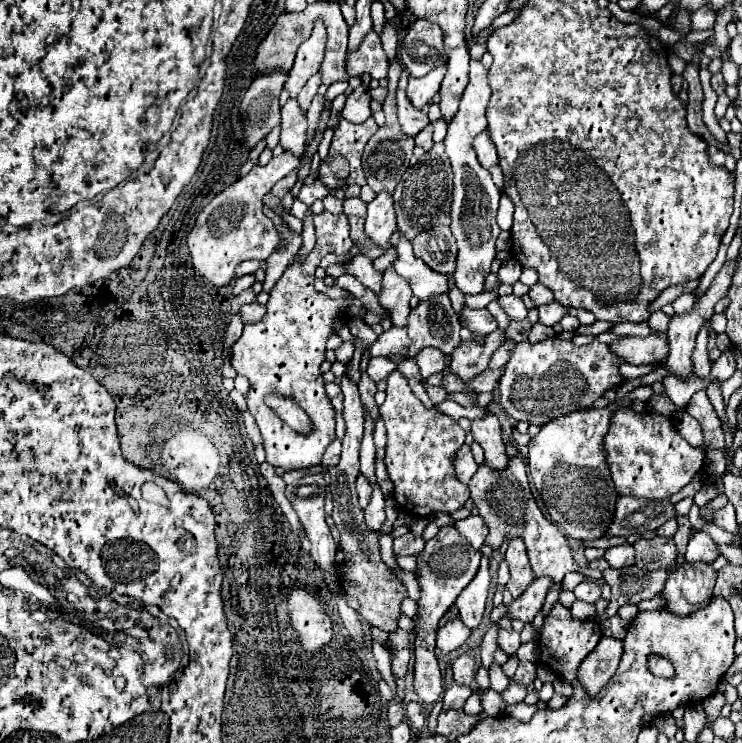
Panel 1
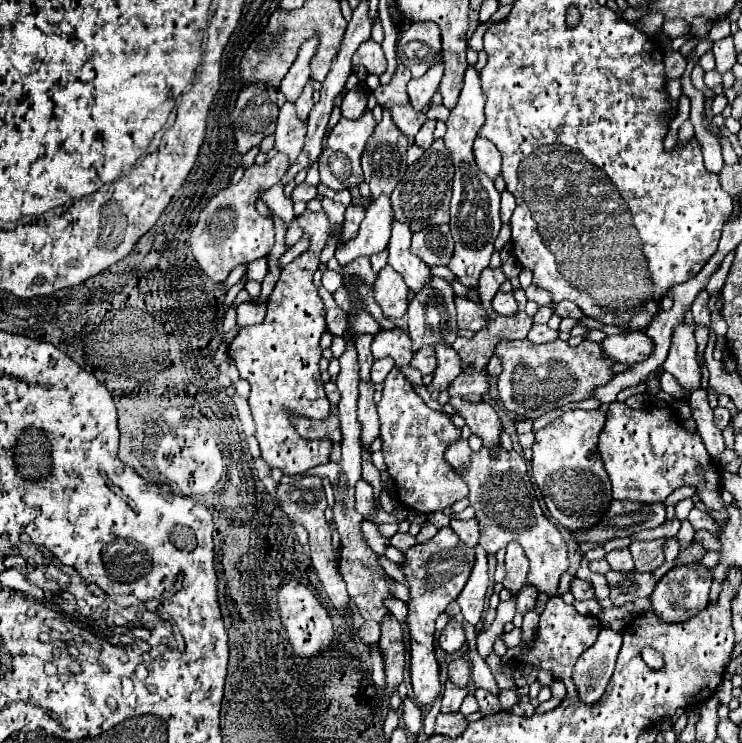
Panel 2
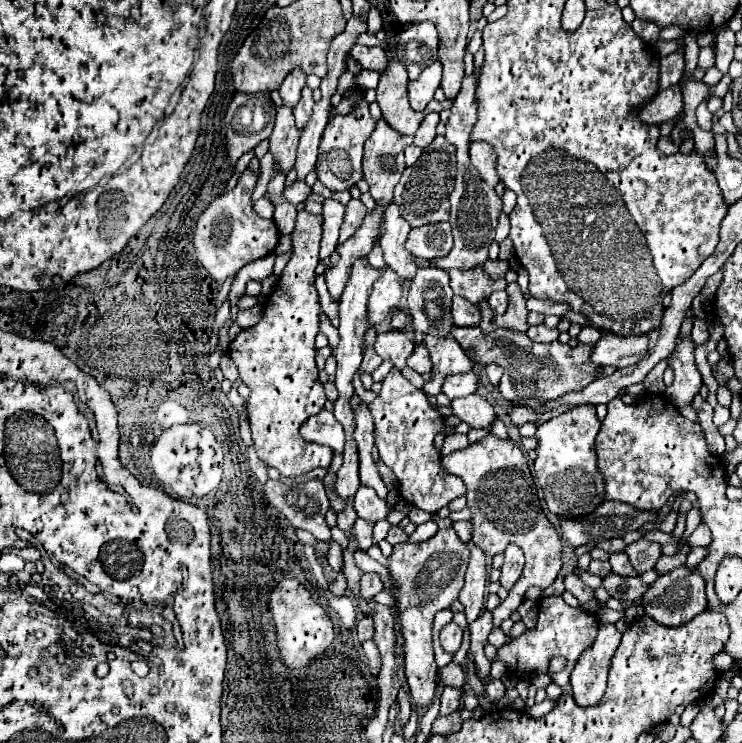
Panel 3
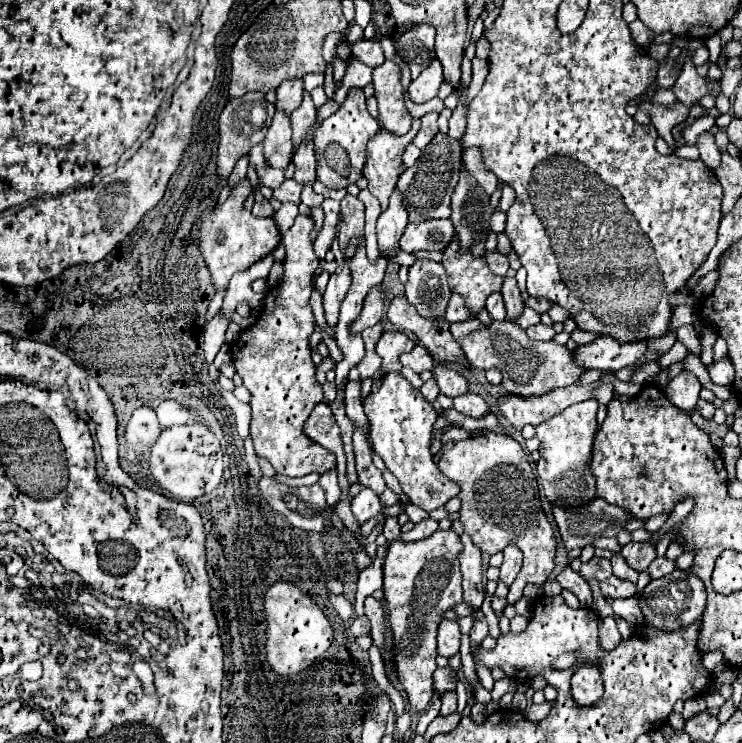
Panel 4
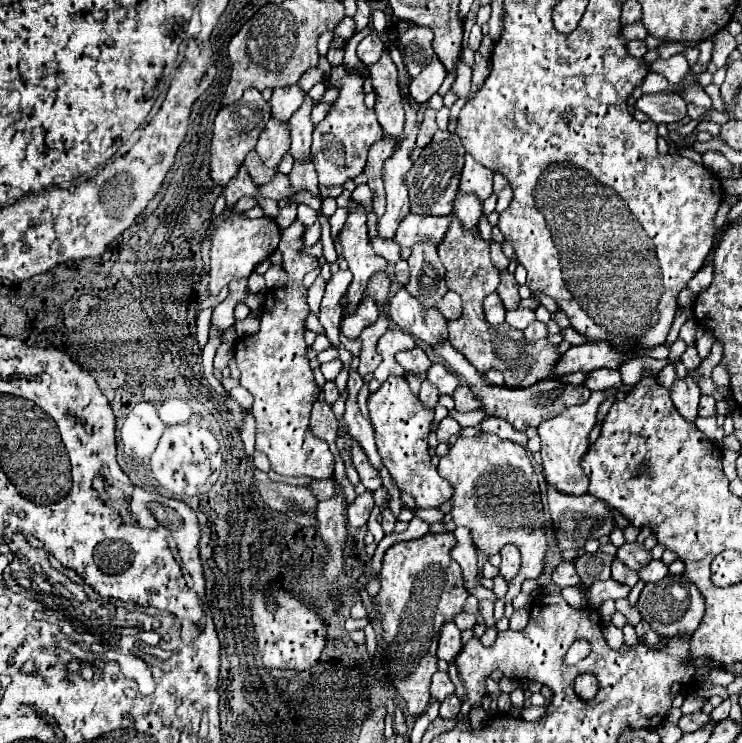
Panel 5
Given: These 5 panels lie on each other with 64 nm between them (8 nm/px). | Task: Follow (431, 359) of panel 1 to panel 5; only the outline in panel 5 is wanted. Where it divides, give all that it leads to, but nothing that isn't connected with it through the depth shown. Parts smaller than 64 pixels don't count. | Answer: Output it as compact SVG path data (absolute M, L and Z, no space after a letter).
M412 348L412 350L406 350L406 352L398 352L396 354L396 362L406 370L406 372L412 372L412 374L420 374L420 372L426 372L430 368L430 358L426 356L426 352L422 348Z

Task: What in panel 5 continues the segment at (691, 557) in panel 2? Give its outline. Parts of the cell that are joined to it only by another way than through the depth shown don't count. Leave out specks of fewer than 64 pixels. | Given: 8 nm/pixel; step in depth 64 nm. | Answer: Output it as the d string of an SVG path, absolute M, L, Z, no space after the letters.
M652 560L652 562L646 564L644 570L638 572L640 580L644 580L644 582L658 582L658 580L662 580L666 574L668 574L668 568L662 564L662 560Z

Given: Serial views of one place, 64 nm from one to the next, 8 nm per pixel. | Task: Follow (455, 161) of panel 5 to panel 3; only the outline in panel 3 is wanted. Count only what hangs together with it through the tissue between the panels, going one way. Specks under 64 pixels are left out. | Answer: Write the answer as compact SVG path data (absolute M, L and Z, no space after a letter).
M436 136L430 146L424 148L422 156L404 170L400 182L394 188L394 202L400 206L400 214L410 222L412 228L448 220L450 204L448 196L456 182L456 150L444 136Z

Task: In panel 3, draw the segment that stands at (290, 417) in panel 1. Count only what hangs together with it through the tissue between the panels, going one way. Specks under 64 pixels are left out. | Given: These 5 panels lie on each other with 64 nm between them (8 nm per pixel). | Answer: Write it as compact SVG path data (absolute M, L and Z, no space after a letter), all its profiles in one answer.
M322 408L318 414L310 416L300 426L300 434L304 440L328 446L338 454L342 454L342 450L344 450L344 430L334 420L334 414L326 408Z

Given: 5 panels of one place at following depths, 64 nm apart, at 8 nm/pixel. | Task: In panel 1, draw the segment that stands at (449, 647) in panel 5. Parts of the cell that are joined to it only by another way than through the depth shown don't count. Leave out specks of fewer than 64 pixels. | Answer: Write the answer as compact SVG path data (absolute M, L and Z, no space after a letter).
M460 618L448 620L444 626L438 628L436 632L436 648L444 654L458 650L470 636L470 630L462 624Z

